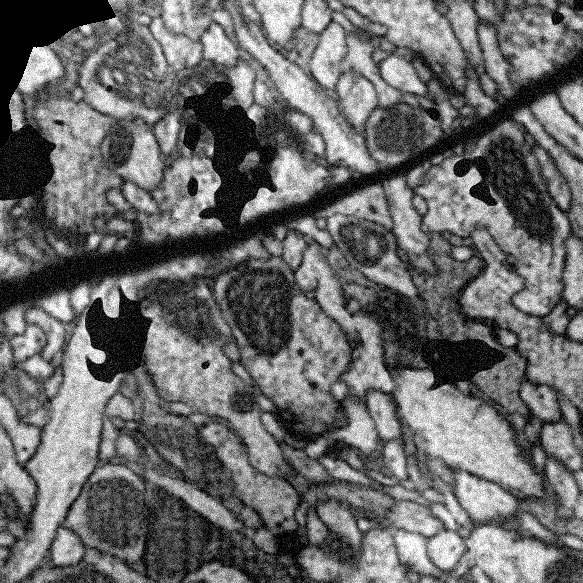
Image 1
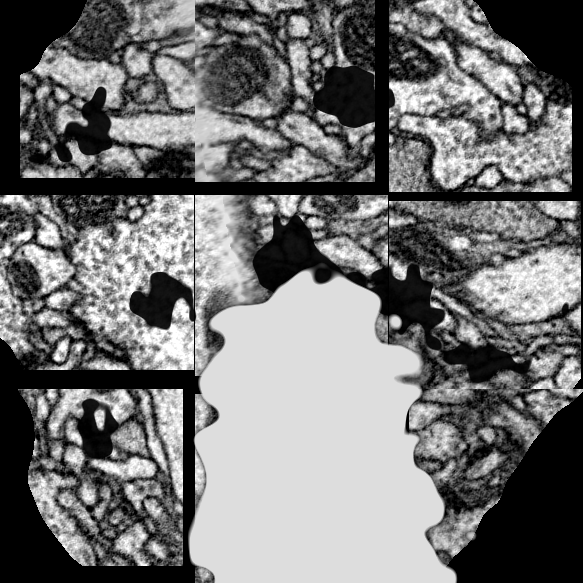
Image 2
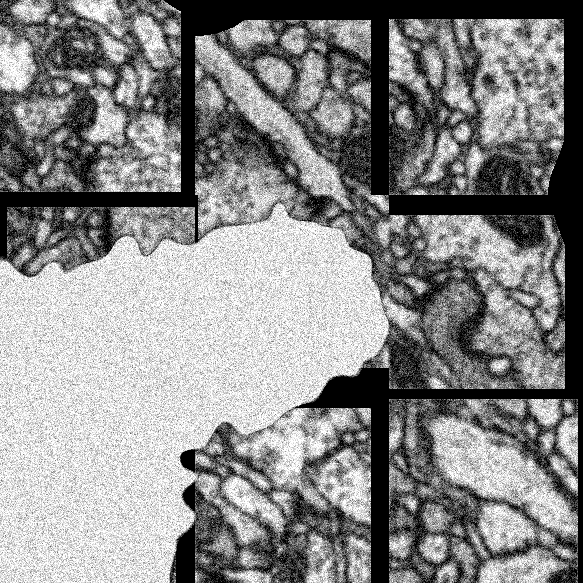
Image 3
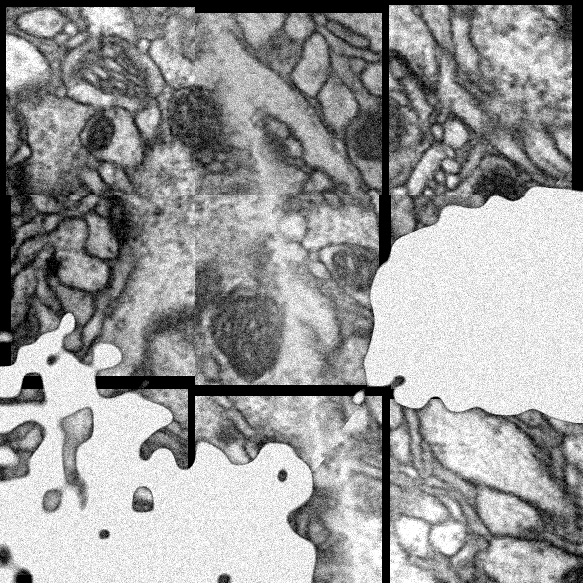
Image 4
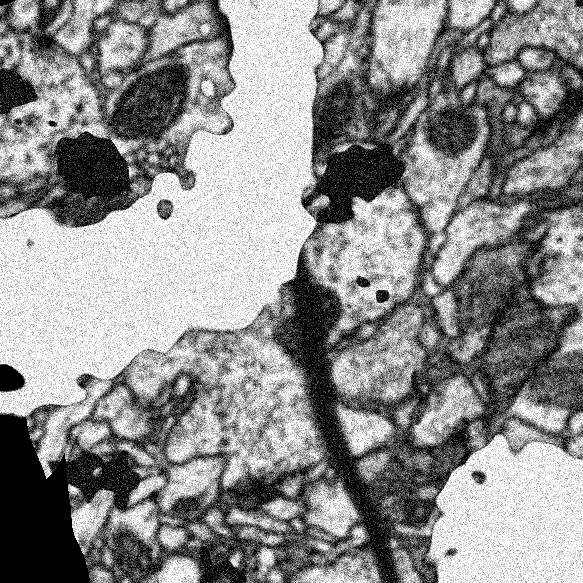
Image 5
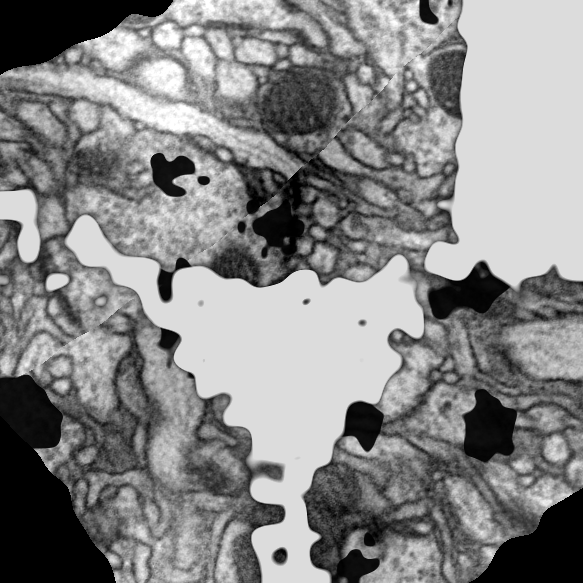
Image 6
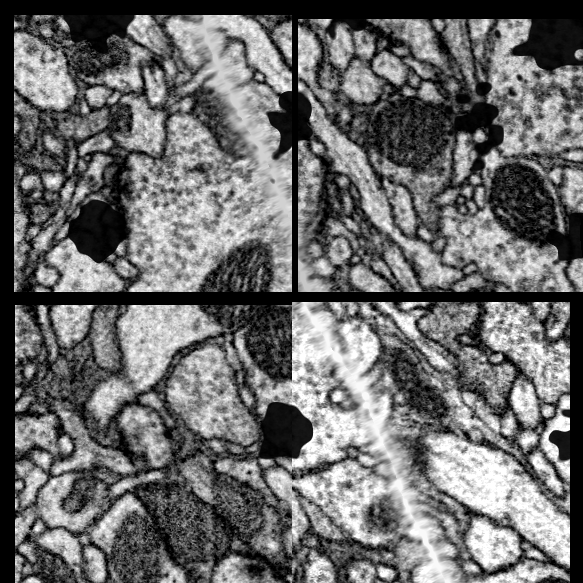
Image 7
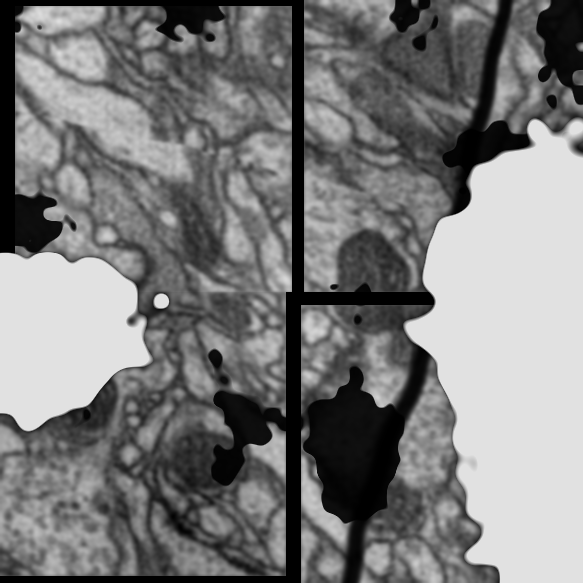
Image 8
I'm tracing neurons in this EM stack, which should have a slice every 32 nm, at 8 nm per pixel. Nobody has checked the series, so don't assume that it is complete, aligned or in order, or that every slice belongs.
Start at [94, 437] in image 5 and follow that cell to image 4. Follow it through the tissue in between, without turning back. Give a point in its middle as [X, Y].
[207, 73]

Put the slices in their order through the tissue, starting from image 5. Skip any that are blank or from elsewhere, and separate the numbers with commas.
5, 7, 6, 3, 8, 2, 4, 1

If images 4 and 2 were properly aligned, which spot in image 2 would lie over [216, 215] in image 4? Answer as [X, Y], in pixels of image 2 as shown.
[186, 254]

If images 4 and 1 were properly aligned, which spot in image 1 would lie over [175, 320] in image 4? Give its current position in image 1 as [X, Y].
[167, 296]

